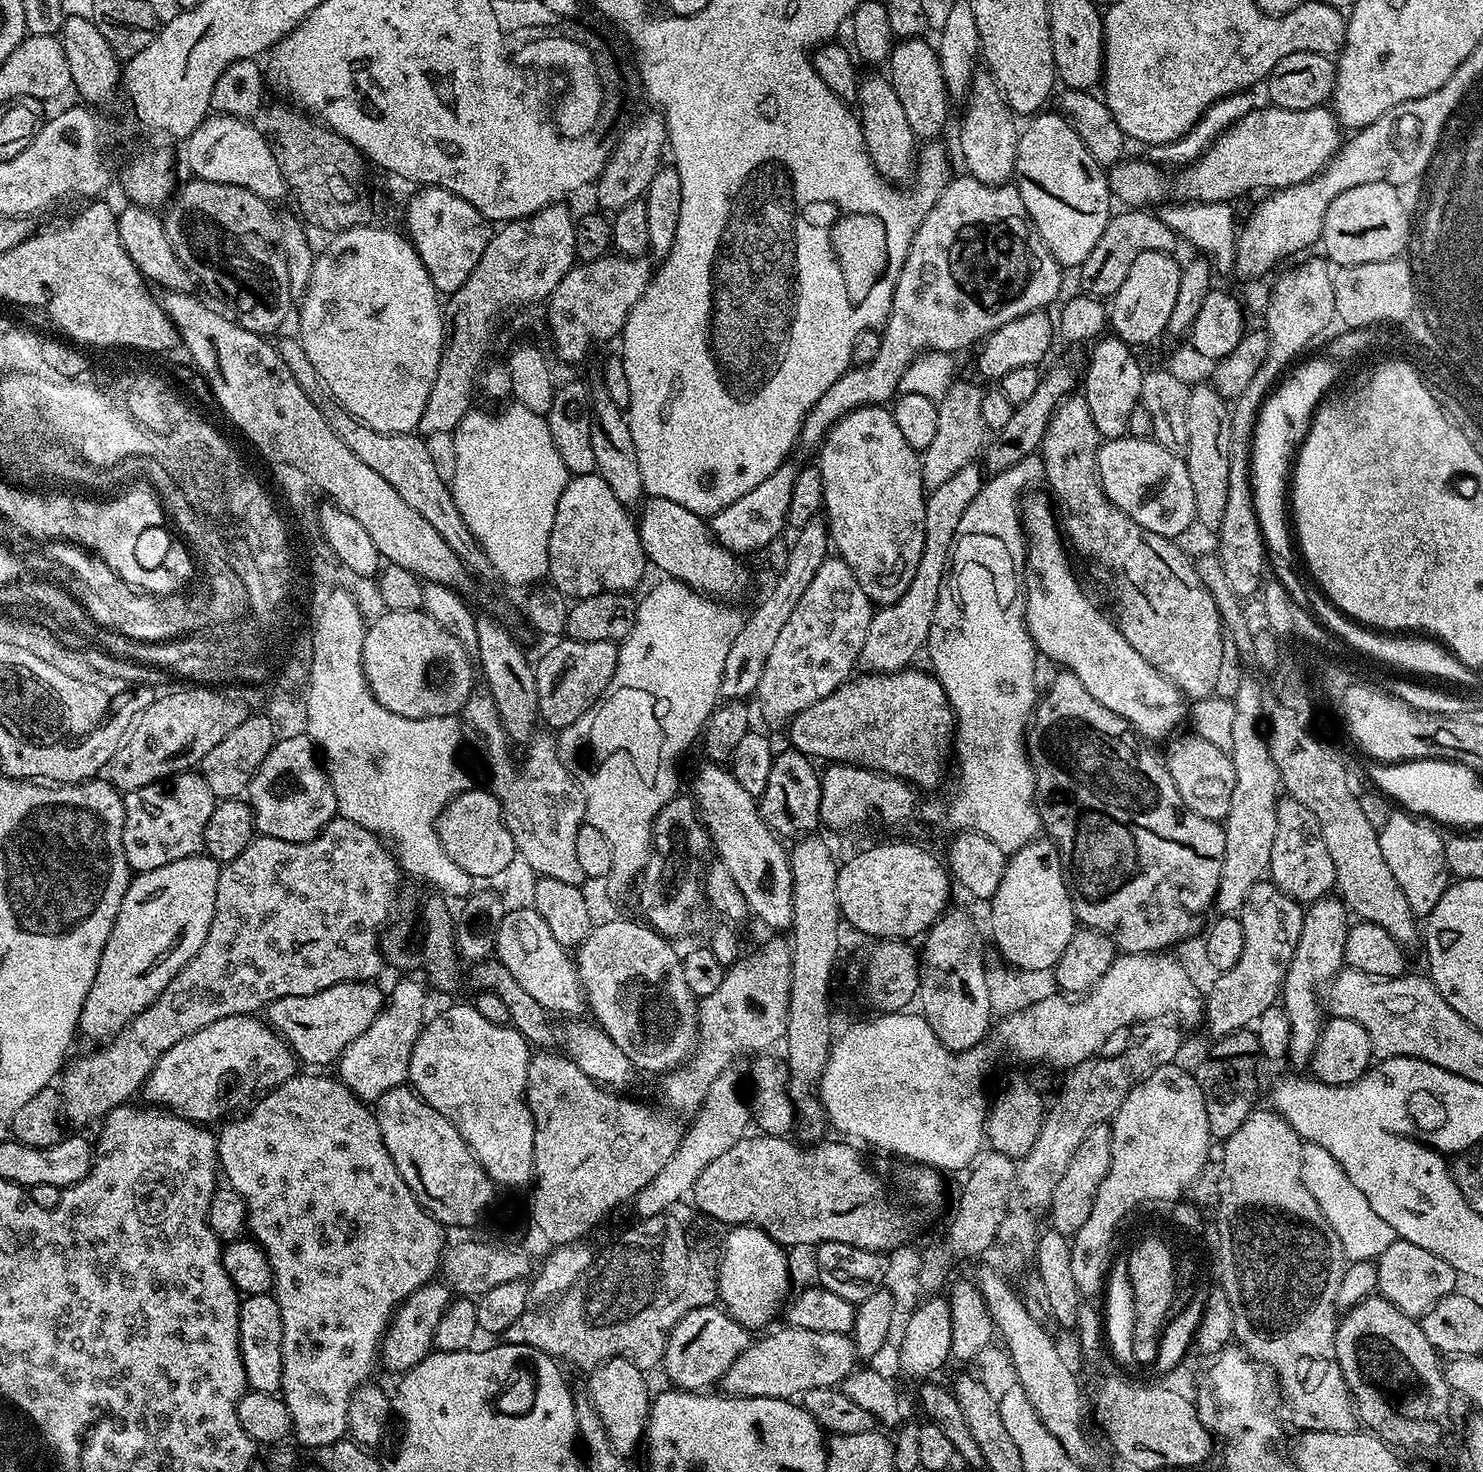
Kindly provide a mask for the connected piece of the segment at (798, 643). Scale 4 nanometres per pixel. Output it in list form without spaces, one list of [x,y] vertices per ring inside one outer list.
[[[829,558],[818,566],[818,574],[814,574],[806,594],[802,594],[798,606],[794,606],[794,614],[790,614],[786,626],[782,626],[778,633],[766,670],[762,670],[762,682],[758,682],[754,693],[754,700],[760,703],[760,712],[766,723],[787,725],[799,712],[806,710],[806,706],[814,706],[814,702],[826,698],[857,671],[873,611],[872,601],[862,586],[858,586],[858,578],[854,578],[844,560]]]

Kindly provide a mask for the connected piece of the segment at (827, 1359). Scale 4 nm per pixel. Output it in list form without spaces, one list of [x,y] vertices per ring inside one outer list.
[[[781,1326],[761,1340],[753,1339],[748,1348],[734,1358],[734,1364],[724,1372],[718,1384],[729,1396],[792,1400],[815,1388],[843,1385],[857,1364],[858,1353],[849,1333],[821,1334],[818,1330]]]

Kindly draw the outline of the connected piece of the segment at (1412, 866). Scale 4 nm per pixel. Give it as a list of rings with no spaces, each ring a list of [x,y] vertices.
[[[1396,811],[1389,815],[1388,825],[1378,832],[1382,858],[1386,858],[1390,874],[1394,874],[1398,886],[1402,886],[1402,894],[1406,894],[1406,902],[1410,902],[1412,913],[1417,918],[1426,918],[1432,913],[1434,906],[1438,906],[1438,898],[1442,898],[1450,883],[1450,873],[1444,853],[1446,840],[1435,832],[1436,828],[1431,823],[1407,811]]]

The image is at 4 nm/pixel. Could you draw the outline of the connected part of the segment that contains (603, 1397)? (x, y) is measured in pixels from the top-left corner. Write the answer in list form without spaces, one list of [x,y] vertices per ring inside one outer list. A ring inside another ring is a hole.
[[[612,1356],[598,1367],[591,1369],[586,1395],[592,1401],[594,1410],[601,1419],[602,1426],[614,1450],[621,1454],[629,1454],[636,1448],[636,1443],[643,1441],[648,1427],[650,1415],[650,1392],[644,1381],[645,1373],[634,1362],[626,1362],[626,1358]]]

